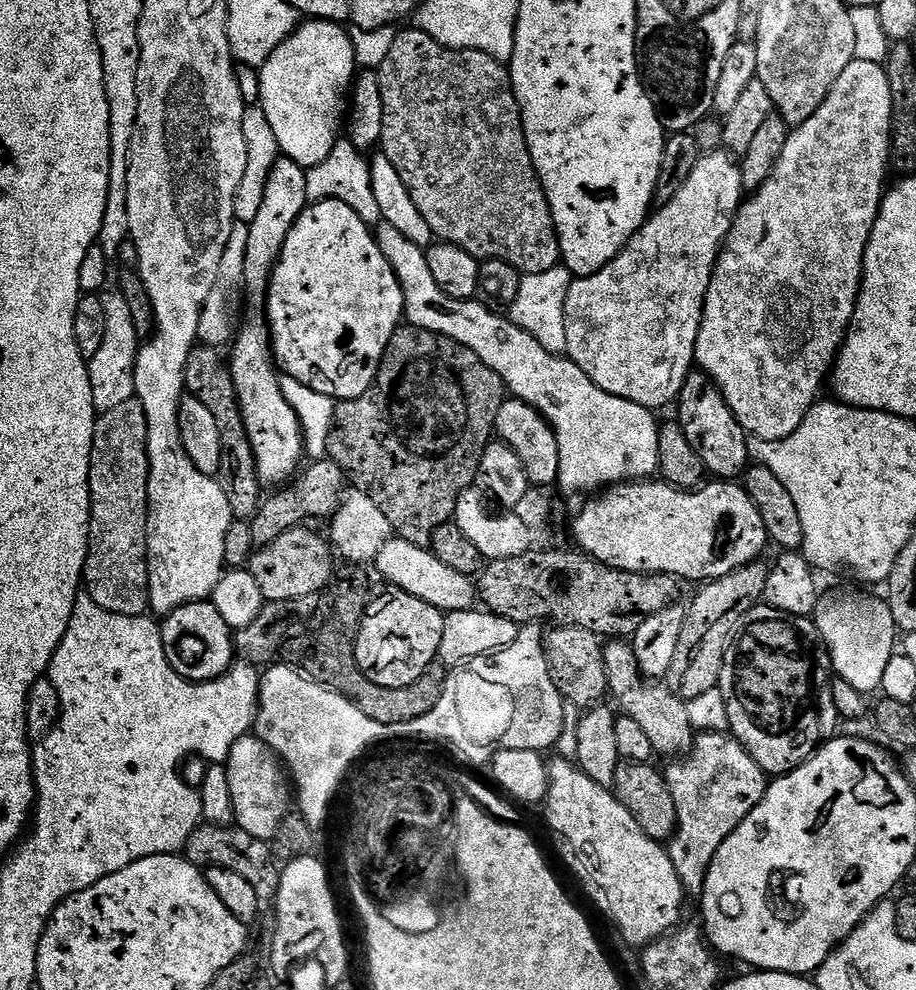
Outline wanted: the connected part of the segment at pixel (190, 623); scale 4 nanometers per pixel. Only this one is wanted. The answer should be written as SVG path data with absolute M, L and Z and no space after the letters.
M208 600L187 604L163 617L160 633L166 658L182 678L197 682L217 680L219 676L227 674L234 663L234 629Z

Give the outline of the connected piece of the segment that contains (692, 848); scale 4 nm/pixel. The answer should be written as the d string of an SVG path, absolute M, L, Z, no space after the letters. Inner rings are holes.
M700 732L692 749L683 758L673 759L669 764L672 765L665 767L663 774L670 786L670 794L674 794L676 830L666 844L668 857L678 870L685 893L700 894L704 891L710 862L714 854L718 854L718 846L722 846L746 814L762 802L770 780L736 737L722 732Z

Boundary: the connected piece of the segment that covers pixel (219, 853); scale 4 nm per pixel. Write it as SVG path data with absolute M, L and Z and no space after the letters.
M201 823L200 827L194 830L194 834L190 834L183 855L201 870L209 868L234 870L240 877L246 878L250 886L254 886L254 894L258 894L262 902L272 902L276 899L280 889L281 862L273 854L269 841L254 838L254 834L246 834L246 830L239 826Z

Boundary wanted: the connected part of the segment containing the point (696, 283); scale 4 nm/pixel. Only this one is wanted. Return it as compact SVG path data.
M719 150L701 155L700 160L696 163L694 170L690 174L690 178L686 178L682 190L678 190L678 194L674 194L674 198L670 198L670 202L659 205L649 215L647 222L636 233L636 237L606 267L598 270L598 274L590 274L589 276L573 279L570 290L566 294L566 302L564 303L566 338L562 342L562 348L566 353L567 359L574 361L598 387L606 390L606 394L614 394L618 398L626 398L638 406L653 410L664 408L671 400L673 403L679 397L689 372L693 371L694 368L696 339L698 338L698 330L702 322L702 314L704 313L706 290L710 290L710 282L716 269L716 259L720 257L721 247L724 241L728 239L728 232L732 229L732 219L740 210L742 197L745 195L745 192L746 189L742 182L739 163L727 151Z

